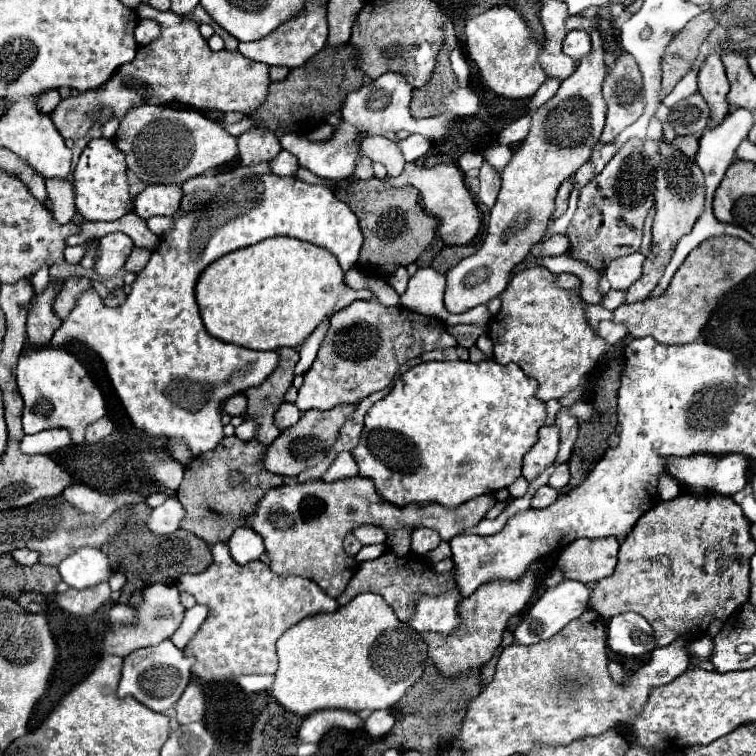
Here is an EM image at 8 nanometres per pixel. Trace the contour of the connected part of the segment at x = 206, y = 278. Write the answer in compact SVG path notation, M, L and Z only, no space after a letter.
M287 236L267 238L243 250L225 254L221 260L213 262L205 274L201 274L195 294L207 332L223 342L233 342L251 350L277 350L283 346L295 348L303 344L303 340L333 312L347 308L355 300L373 298L369 290L353 290L345 284L345 272L329 250Z

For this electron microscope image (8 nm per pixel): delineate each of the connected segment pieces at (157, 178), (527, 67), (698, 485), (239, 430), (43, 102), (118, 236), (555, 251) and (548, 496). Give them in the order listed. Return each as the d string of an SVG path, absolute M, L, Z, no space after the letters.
M149 104L131 108L121 120L113 142L125 154L127 168L145 184L183 184L189 178L231 162L239 154L235 136L191 108L177 110Z
M495 6L479 16L467 20L465 26L469 58L479 66L485 84L505 98L529 98L547 80L539 64L539 52L543 44L535 40L525 20L511 6Z
M697 454L683 460L677 458L669 462L669 472L677 482L685 482L691 490L715 492L721 496L733 496L747 484L747 460L741 454L719 458Z
M245 420L241 426L235 428L235 436L241 440L253 440L255 434L255 424L251 420Z
M53 88L53 90L47 90L47 92L43 92L39 98L37 98L37 110L41 110L43 114L51 114L55 108L57 108L57 104L61 102L61 96L59 96L59 92Z
M113 232L101 238L95 272L99 276L113 276L119 268L123 268L125 260L133 250L133 240L123 232Z
M551 236L547 240L541 242L539 246L539 256L561 256L561 254L567 254L569 250L569 240L567 236Z
M545 484L535 492L535 496L531 500L531 508L547 508L549 504L553 504L557 500L557 496L559 496L559 492L555 488L551 488L549 484Z

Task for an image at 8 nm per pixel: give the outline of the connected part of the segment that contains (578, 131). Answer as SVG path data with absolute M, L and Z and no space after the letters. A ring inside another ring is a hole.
M591 30L589 36L593 44L591 54L583 58L577 70L561 82L561 88L551 100L531 112L529 136L521 142L509 164L501 170L501 192L491 210L483 246L479 252L461 260L447 272L445 308L451 314L461 314L485 304L507 288L513 268L521 264L531 248L543 238L547 222L555 210L555 194L561 182L575 174L577 168L591 158L593 146L599 142L607 112L601 96L601 84L607 66L603 62L603 42L599 32ZM481 270L485 270L485 274L479 274Z

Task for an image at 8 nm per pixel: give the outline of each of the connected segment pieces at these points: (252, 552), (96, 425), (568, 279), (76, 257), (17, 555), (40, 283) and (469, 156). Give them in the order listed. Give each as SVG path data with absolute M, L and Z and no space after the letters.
M247 526L237 528L237 530L231 534L231 538L227 540L227 546L229 546L231 558L233 558L237 564L253 562L253 560L257 560L257 558L265 552L263 538L261 538L257 532L253 532L251 528L247 528Z
M103 416L101 420L93 422L91 426L88 426L85 434L85 443L95 444L103 440L105 436L111 434L111 418Z
M557 274L557 286L565 288L565 290L579 290L581 280L575 274Z
M67 246L65 260L69 264L79 264L79 260L83 258L83 254L85 254L85 246Z
M21 548L21 550L13 550L11 556L23 564L23 566L31 566L31 564L37 564L39 562L39 552L35 550L29 550L29 548Z
M43 266L41 270L37 270L35 276L31 278L31 282L33 282L33 286L35 286L37 292L43 292L45 286L49 284L49 266Z
M466 152L459 159L459 168L463 172L468 172L472 169L480 169L484 163L482 152Z

